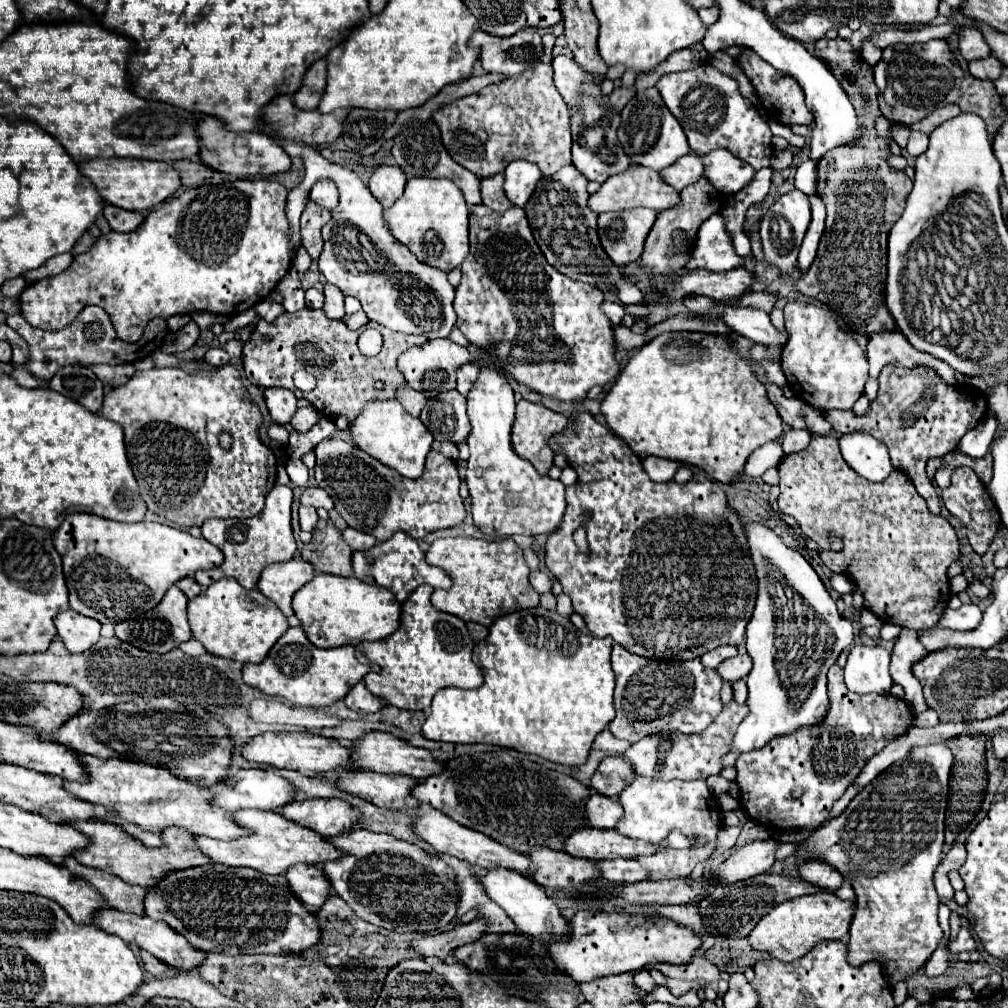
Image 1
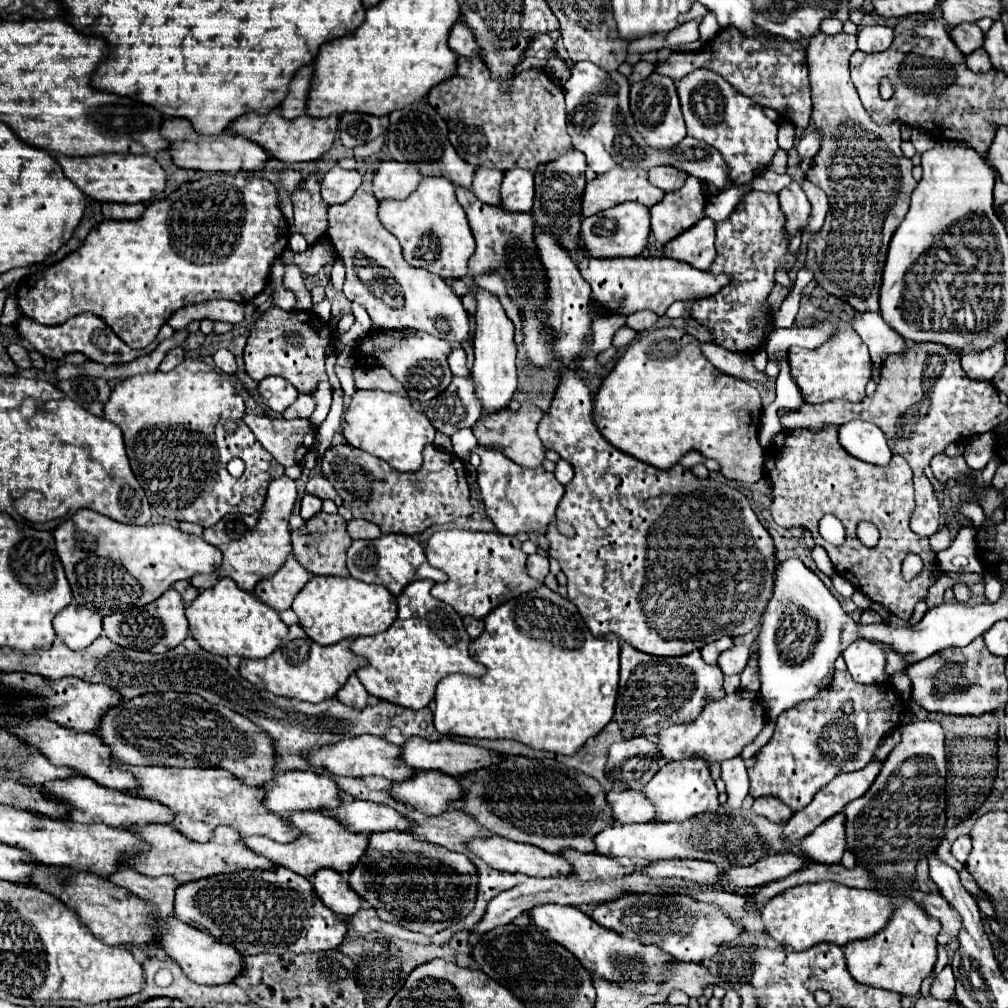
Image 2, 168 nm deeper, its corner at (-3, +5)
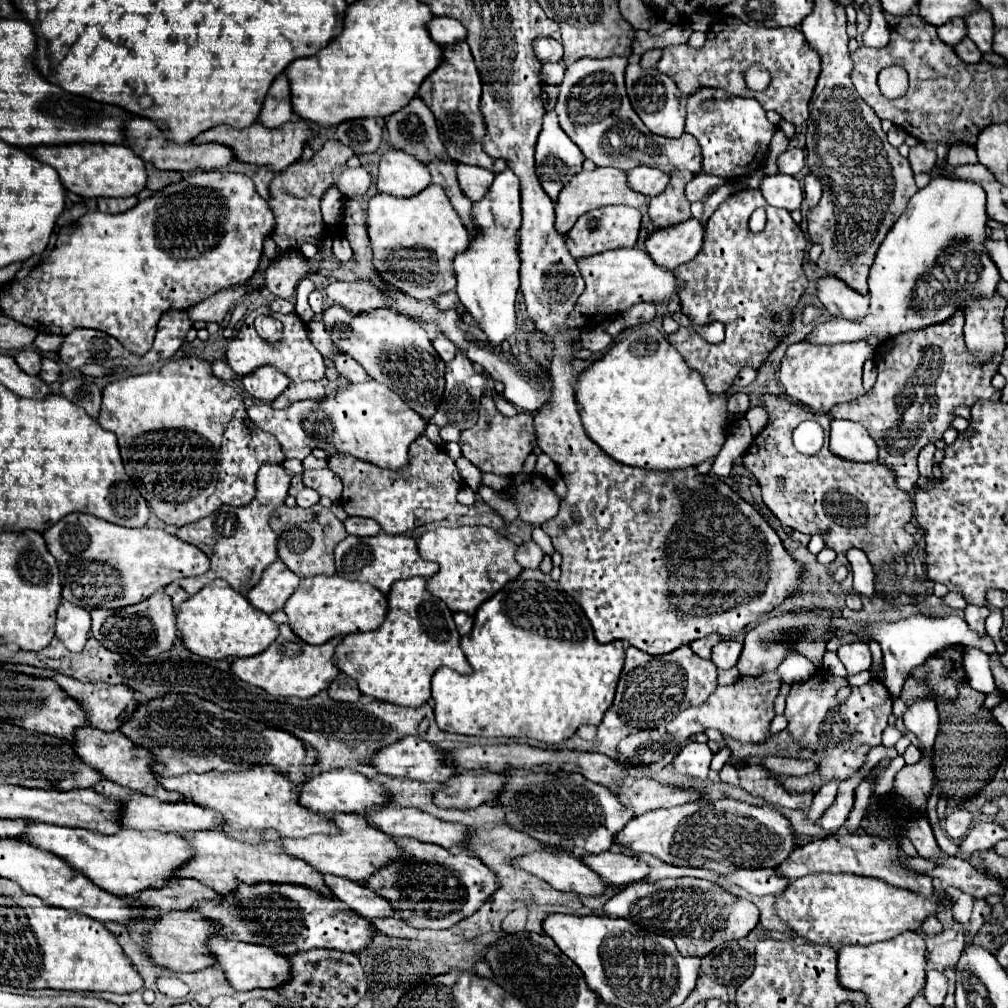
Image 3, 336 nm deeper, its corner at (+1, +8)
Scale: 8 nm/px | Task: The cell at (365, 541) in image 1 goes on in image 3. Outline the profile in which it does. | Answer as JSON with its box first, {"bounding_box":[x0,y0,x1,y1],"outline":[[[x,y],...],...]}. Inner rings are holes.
{"bounding_box":[344,518,380,536],"outline":[[[346,518],[344,526],[346,526],[346,532],[352,536],[374,536],[380,532],[378,522],[370,518]]]}

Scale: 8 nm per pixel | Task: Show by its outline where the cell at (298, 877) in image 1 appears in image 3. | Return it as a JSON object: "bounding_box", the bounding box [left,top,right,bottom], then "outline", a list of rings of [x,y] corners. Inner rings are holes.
{"bounding_box":[324,874,392,920],"outline":[[[324,874],[324,882],[330,888],[330,892],[344,902],[352,912],[372,920],[372,918],[384,918],[392,914],[392,908],[386,900],[382,900],[376,892],[366,890],[360,882],[348,880],[348,878],[338,878],[332,874]]]}

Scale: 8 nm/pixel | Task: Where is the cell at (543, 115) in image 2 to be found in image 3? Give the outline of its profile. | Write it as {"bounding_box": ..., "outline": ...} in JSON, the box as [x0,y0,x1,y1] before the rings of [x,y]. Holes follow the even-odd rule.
{"bounding_box":[418,42,508,174],"outline":[[[462,42],[462,44],[446,46],[442,50],[444,50],[442,64],[422,82],[418,96],[434,112],[438,128],[440,128],[440,138],[446,146],[446,152],[450,154],[450,158],[454,162],[482,166],[482,168],[488,168],[490,172],[498,174],[498,172],[506,170],[508,162],[502,158],[488,156],[482,148],[482,140],[486,136],[486,120],[480,112],[482,80],[480,80],[478,68],[474,64],[474,58],[470,54],[470,48],[466,42]]]}

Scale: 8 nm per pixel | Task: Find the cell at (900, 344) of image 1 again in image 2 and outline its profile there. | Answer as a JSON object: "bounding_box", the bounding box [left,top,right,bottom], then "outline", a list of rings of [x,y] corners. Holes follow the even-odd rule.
{"bounding_box":[850,311,904,367],"outline":[[[854,311],[850,317],[850,325],[860,335],[860,339],[868,345],[872,363],[878,367],[890,353],[904,351],[904,337],[900,337],[896,331],[892,331],[890,325],[880,317],[880,313],[874,311]]]}

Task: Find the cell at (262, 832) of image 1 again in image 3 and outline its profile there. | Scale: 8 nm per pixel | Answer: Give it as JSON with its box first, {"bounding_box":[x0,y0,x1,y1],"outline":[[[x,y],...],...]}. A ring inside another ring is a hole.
{"bounding_box":[280,814,400,882],"outline":[[[334,814],[334,816],[330,816],[330,820],[340,830],[338,834],[334,834],[334,836],[314,834],[314,836],[308,836],[304,840],[280,838],[282,850],[292,858],[304,860],[312,868],[316,868],[320,874],[328,872],[328,874],[342,876],[342,878],[348,878],[354,882],[366,880],[366,876],[376,872],[382,864],[400,856],[394,840],[388,834],[380,832],[378,828],[370,826],[364,816],[360,816],[360,814]]]}

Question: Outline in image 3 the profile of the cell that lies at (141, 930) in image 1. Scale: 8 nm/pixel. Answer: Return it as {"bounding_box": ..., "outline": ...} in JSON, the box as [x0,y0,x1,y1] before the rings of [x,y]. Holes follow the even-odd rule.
{"bounding_box":[206,936,286,990],"outline":[[[210,936],[206,948],[216,958],[216,964],[224,970],[226,980],[236,990],[254,990],[254,988],[272,988],[272,984],[282,984],[286,980],[286,956],[270,952],[262,946],[246,942],[226,942],[218,936]]]}

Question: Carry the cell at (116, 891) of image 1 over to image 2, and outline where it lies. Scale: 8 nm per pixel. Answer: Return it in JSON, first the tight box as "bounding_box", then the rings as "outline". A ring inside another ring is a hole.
{"bounding_box":[108,867,180,919],"outline":[[[122,867],[108,879],[138,897],[152,901],[156,905],[156,913],[162,919],[174,913],[174,891],[180,885],[174,877],[148,877],[138,871],[132,871],[130,867]]]}

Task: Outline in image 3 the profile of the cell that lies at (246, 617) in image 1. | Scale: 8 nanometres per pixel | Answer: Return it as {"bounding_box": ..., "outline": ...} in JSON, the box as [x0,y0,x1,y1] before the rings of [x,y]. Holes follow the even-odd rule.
{"bounding_box":[176,578,278,660],"outline":[[[216,578],[204,586],[198,594],[190,596],[176,614],[176,626],[182,632],[184,646],[210,660],[244,658],[260,654],[278,636],[278,624],[262,610],[254,608],[246,596],[236,592],[226,580]]]}

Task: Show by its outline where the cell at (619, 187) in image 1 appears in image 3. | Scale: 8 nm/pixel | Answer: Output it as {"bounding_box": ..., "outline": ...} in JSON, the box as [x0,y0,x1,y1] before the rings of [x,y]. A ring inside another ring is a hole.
{"bounding_box":[556,168,648,234],"outline":[[[596,168],[592,172],[580,172],[576,174],[570,184],[566,184],[566,190],[560,192],[558,204],[556,204],[556,228],[566,234],[568,230],[572,230],[572,226],[576,224],[576,220],[594,210],[594,208],[602,208],[602,206],[610,206],[610,204],[628,204],[634,208],[642,208],[648,204],[648,196],[634,192],[628,186],[628,178],[626,172],[620,172],[618,168]]]}

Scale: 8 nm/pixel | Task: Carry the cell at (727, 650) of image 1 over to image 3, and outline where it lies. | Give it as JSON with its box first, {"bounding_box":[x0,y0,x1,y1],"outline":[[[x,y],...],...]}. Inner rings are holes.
{"bounding_box":[690,634,722,660],"outline":[[[710,634],[710,636],[706,636],[706,638],[694,640],[694,642],[690,644],[690,648],[692,648],[700,658],[708,660],[710,654],[712,654],[712,648],[714,648],[720,640],[722,640],[722,636],[718,636],[718,634]]]}

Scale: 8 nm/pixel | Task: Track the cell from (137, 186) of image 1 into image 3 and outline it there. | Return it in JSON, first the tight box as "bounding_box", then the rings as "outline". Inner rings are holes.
{"bounding_box":[32,144,146,198],"outline":[[[62,144],[62,146],[36,146],[32,156],[50,164],[66,190],[84,198],[126,198],[136,196],[146,188],[144,160],[134,154],[130,146],[122,144]]]}

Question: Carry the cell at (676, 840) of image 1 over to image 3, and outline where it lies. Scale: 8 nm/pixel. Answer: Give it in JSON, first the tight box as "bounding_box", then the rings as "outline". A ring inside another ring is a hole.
{"bounding_box":[614,798,796,874],"outline":[[[730,798],[718,802],[690,802],[666,810],[646,812],[632,818],[616,836],[614,844],[634,852],[648,852],[674,866],[706,868],[730,874],[734,868],[774,868],[794,850],[796,838],[790,822],[770,806],[750,806]]]}

